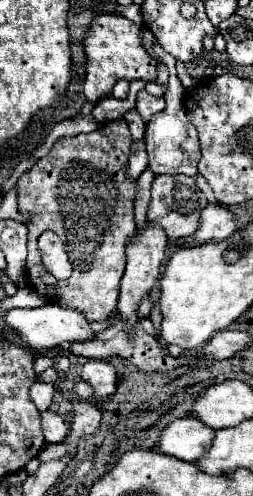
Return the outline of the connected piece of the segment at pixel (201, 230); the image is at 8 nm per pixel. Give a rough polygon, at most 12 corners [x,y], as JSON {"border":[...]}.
{"border":[[206,206],[200,226],[176,246],[226,240],[236,216],[226,206]]}

